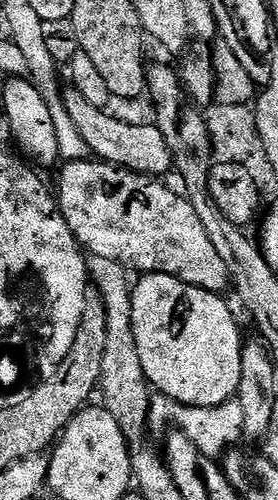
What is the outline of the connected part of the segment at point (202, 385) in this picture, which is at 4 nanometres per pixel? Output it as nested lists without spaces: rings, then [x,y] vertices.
[[[146,273],[142,279],[133,284],[132,287],[132,329],[136,333],[136,349],[140,353],[140,365],[146,374],[146,381],[159,396],[172,399],[175,403],[183,403],[186,407],[215,407],[221,403],[227,403],[229,399],[235,398],[237,386],[240,385],[240,361],[244,336],[238,332],[238,323],[230,312],[228,304],[222,300],[221,294],[205,291],[199,287],[188,285],[171,275],[159,275],[157,273]]]

